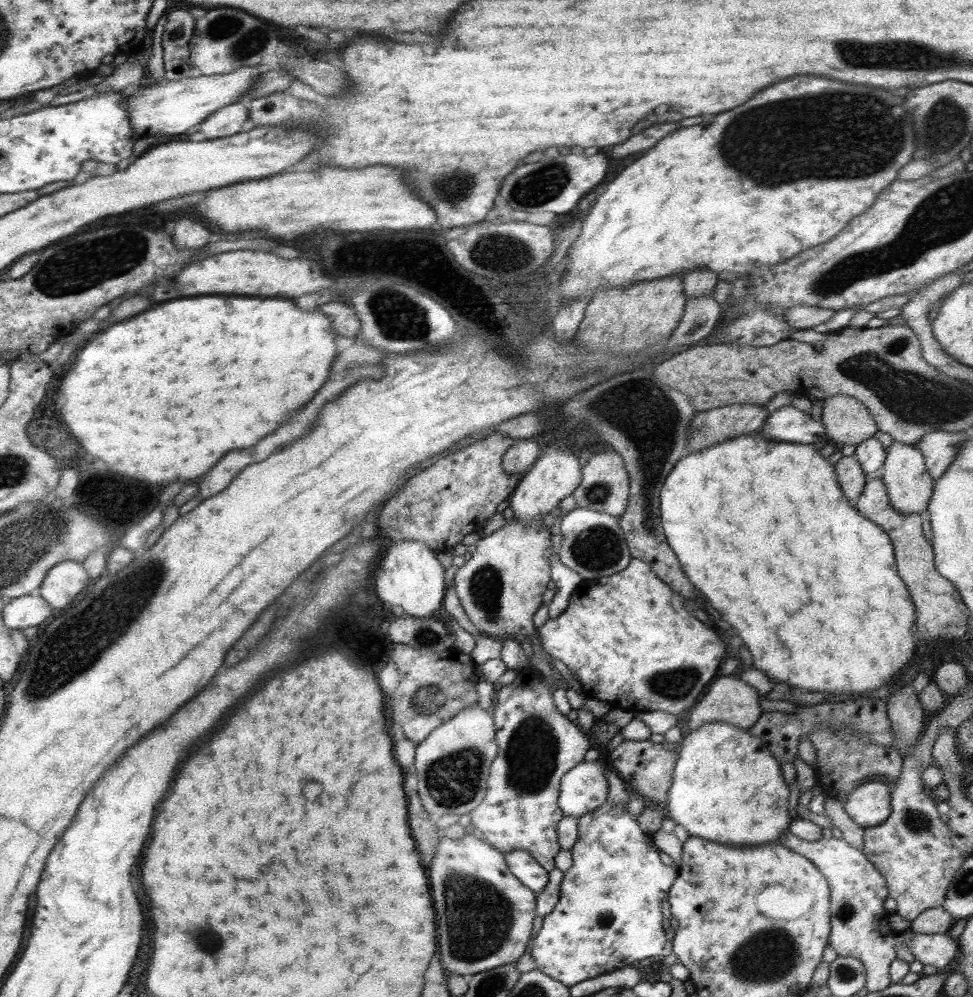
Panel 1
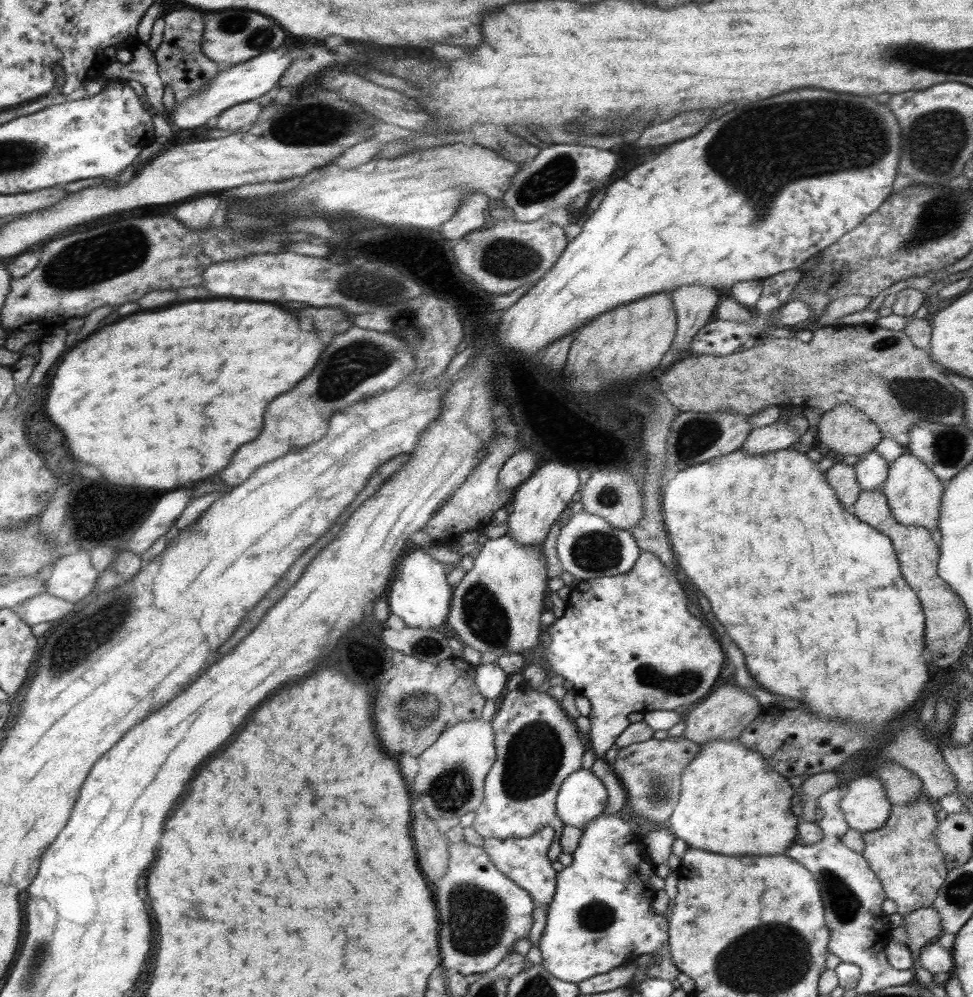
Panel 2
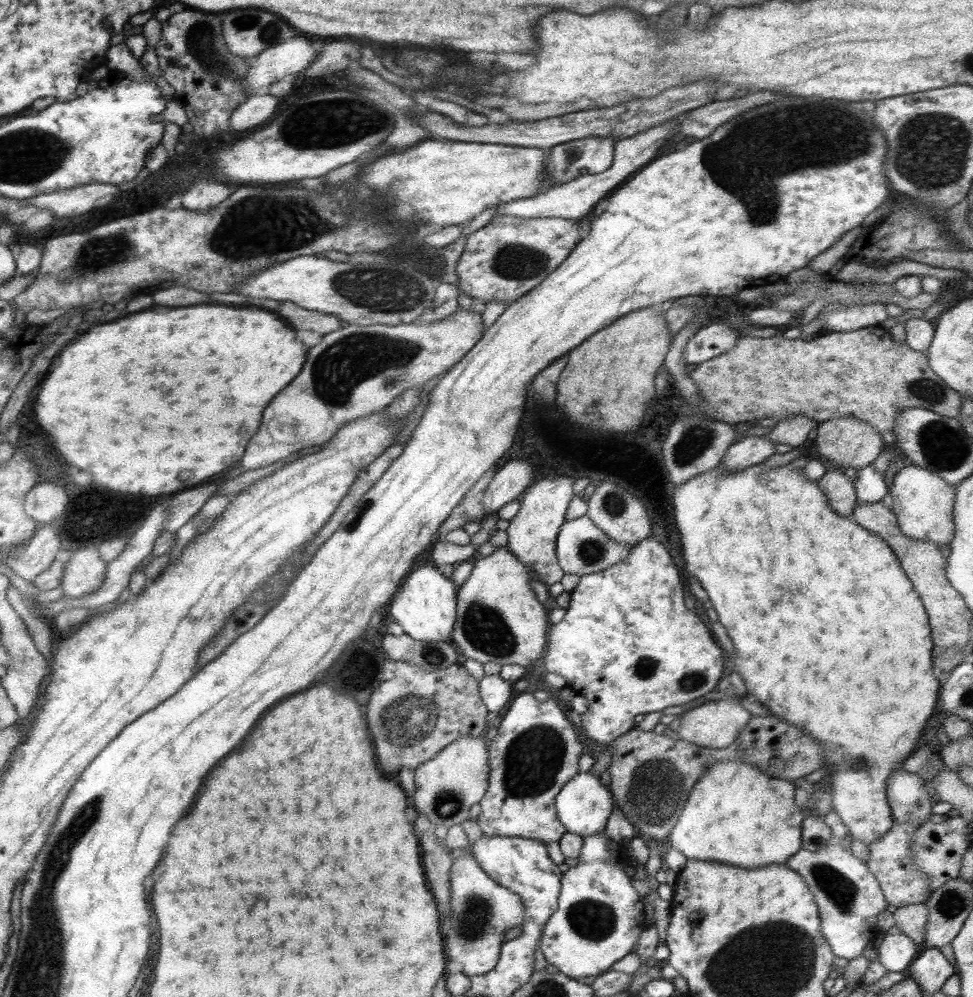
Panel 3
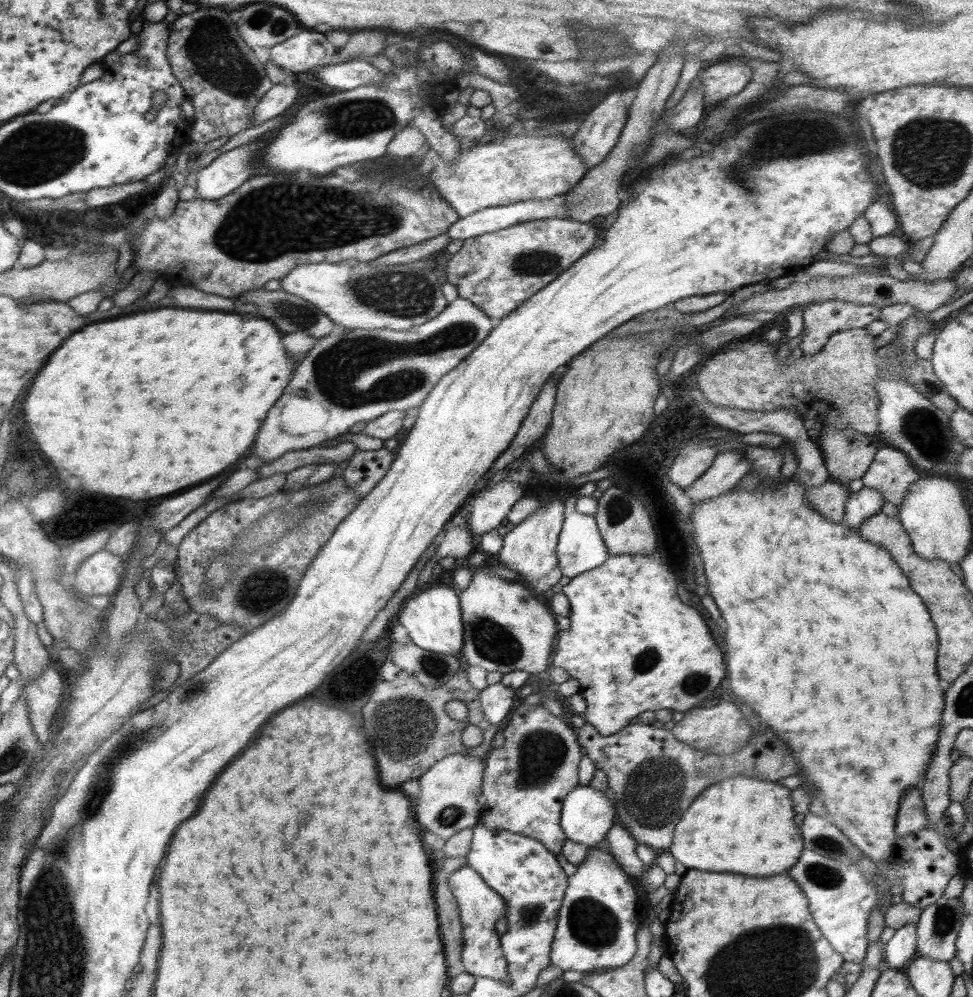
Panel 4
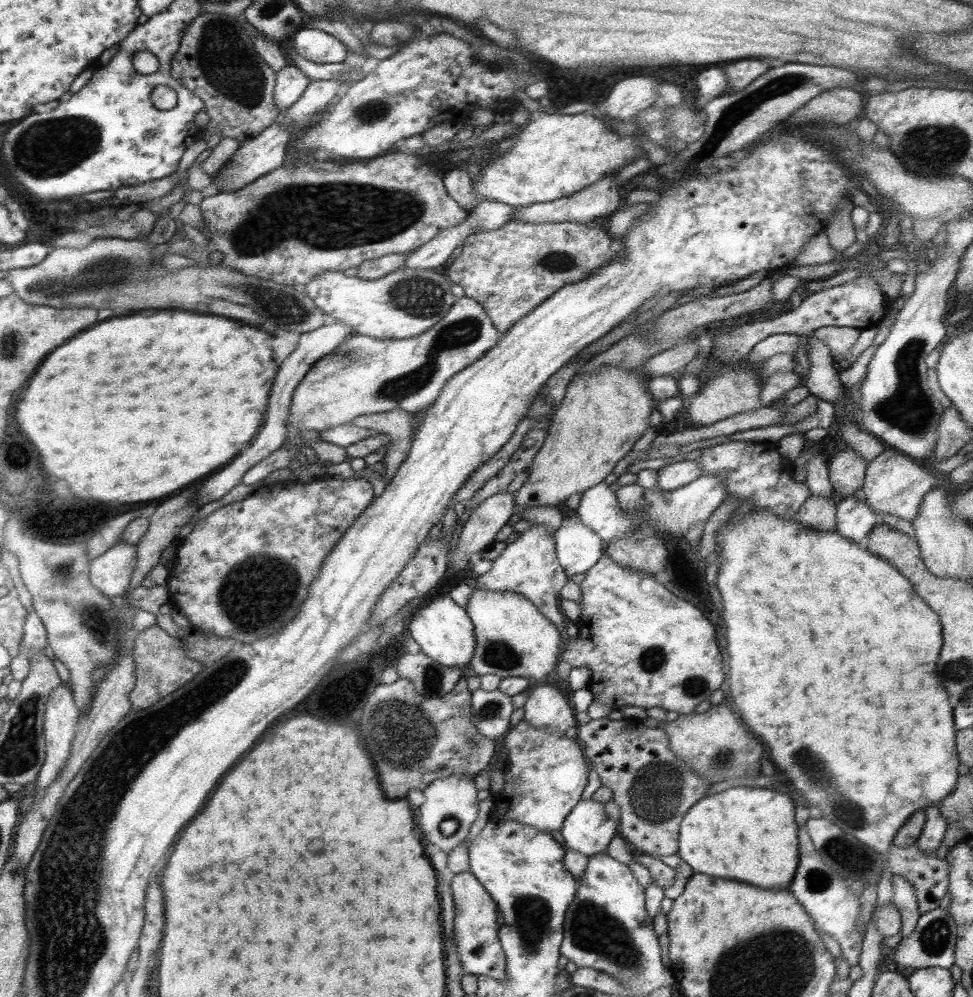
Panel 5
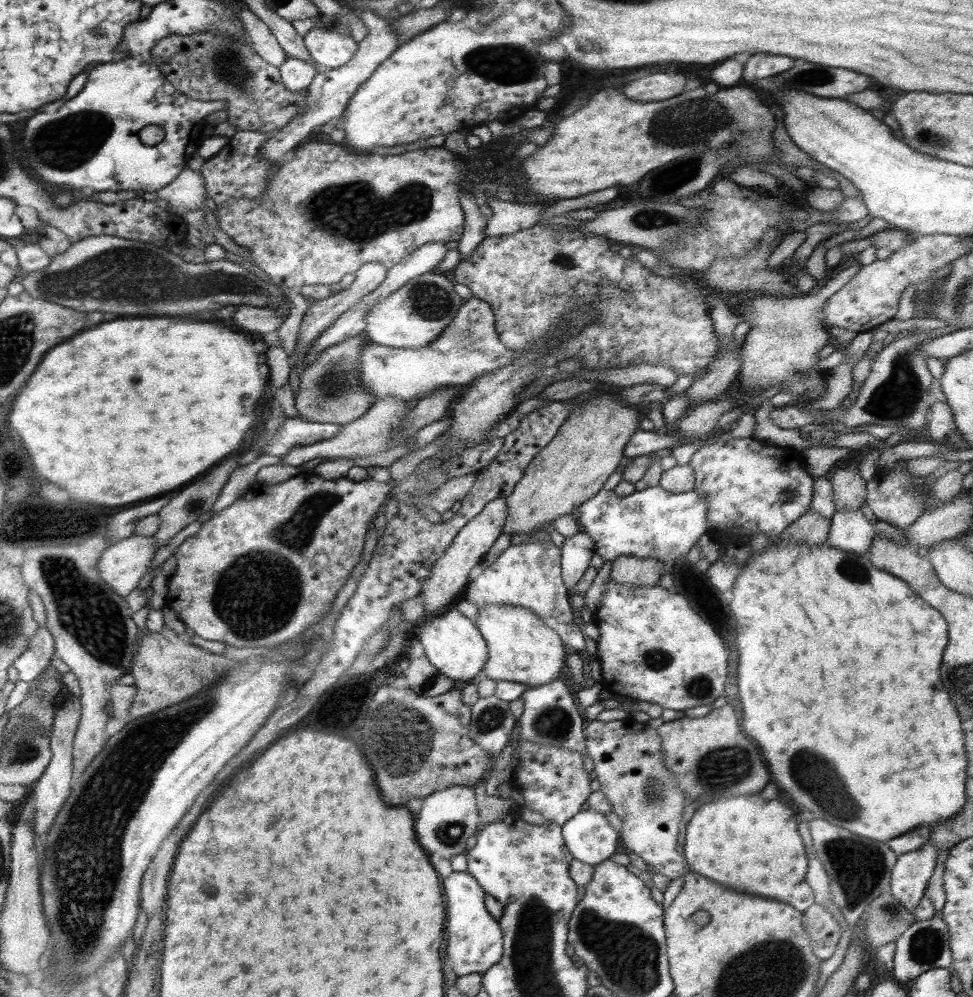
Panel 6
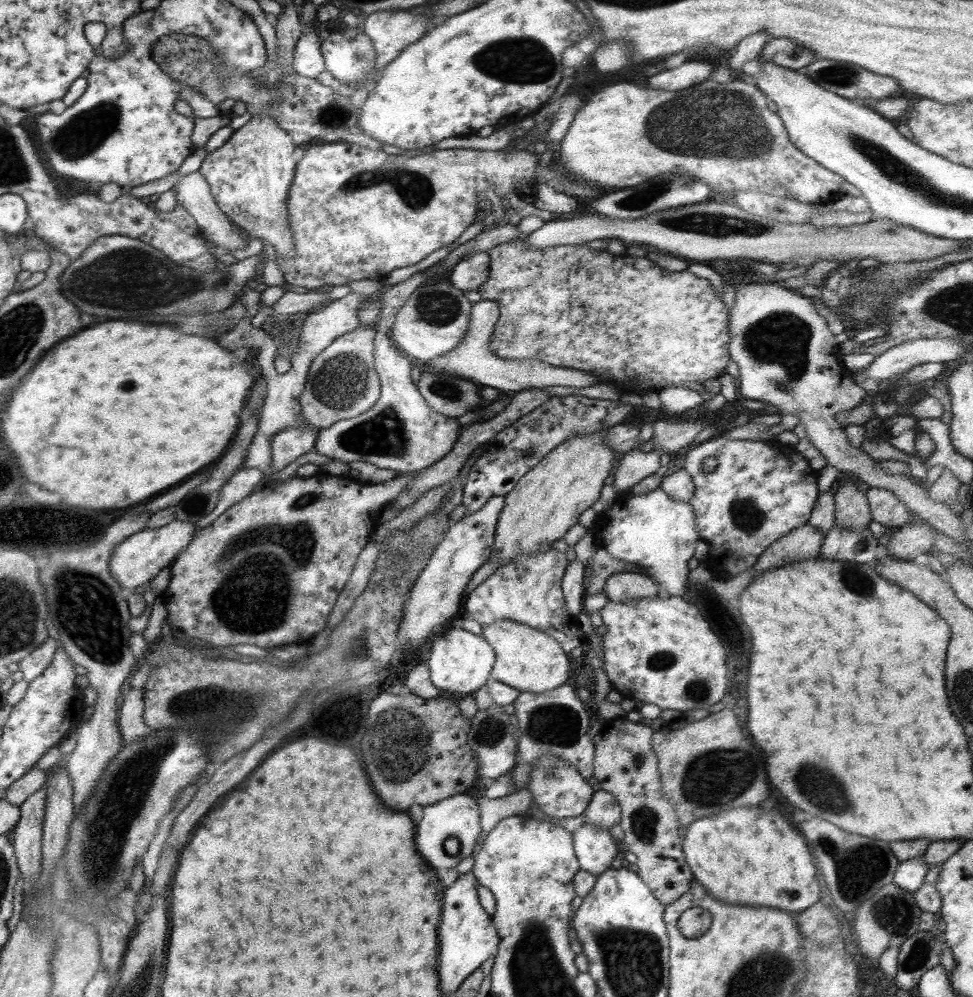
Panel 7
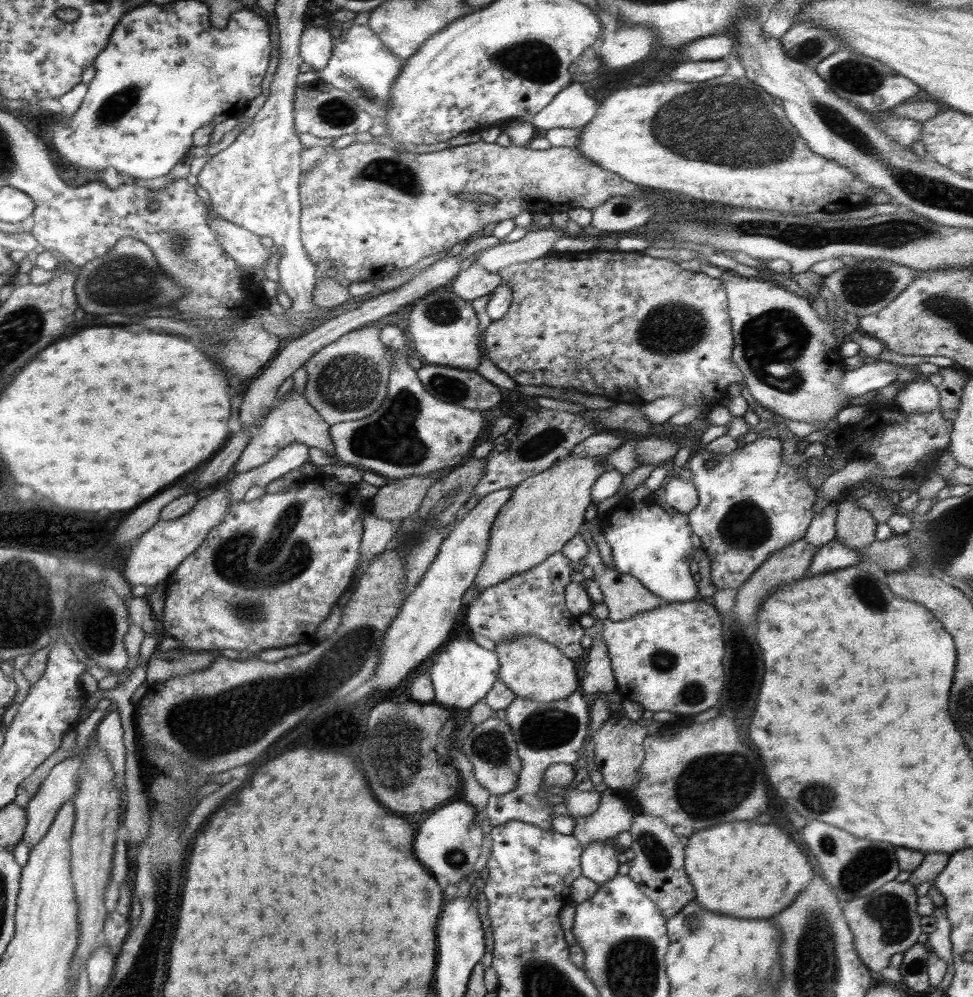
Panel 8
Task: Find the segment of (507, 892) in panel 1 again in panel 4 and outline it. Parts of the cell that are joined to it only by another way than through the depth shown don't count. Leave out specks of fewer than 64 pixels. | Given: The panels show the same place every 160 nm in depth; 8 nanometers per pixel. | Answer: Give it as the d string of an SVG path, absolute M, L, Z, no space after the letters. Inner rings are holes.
M464 865L450 874L447 883L453 892L459 910L463 936L461 961L464 964L464 970L475 977L492 980L504 979L506 981L507 960L501 947L501 938L496 933L496 927L494 927L496 921L505 918L506 903L504 899L497 892L494 892L478 872L468 865Z

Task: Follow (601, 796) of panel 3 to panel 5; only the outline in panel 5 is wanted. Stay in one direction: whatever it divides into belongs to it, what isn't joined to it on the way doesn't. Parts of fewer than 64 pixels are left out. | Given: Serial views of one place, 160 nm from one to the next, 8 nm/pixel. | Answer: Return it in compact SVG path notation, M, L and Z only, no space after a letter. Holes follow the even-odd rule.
M580 799L558 831L564 847L589 858L605 853L608 843L618 834L618 822L610 819L604 803Z

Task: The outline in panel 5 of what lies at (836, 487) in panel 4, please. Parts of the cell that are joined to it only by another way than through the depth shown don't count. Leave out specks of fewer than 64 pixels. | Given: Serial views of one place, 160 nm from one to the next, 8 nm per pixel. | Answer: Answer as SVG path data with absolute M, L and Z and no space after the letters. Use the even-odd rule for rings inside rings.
M809 495L808 500L804 501L792 519L815 530L835 531L838 501L836 496L822 498Z

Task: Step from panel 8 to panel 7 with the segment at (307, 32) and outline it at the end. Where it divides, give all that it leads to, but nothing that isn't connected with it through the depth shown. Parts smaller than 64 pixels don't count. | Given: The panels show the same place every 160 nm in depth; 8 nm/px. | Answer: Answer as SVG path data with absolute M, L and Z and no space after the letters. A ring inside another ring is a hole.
M317 33L301 35L296 41L292 67L299 75L311 79L326 70Z

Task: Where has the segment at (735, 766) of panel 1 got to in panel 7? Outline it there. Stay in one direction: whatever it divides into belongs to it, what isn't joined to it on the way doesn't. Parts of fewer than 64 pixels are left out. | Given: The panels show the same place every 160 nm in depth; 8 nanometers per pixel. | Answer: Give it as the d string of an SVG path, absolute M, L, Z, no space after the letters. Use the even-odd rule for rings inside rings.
M734 808L687 826L683 854L696 879L716 900L740 906L804 911L820 900L814 856L806 840L778 812Z

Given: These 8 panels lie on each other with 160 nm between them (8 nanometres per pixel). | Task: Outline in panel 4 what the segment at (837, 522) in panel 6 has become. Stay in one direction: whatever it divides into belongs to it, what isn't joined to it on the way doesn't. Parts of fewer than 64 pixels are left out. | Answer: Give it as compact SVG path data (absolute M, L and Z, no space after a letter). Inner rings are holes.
M864 486L860 491L850 494L846 501L842 525L858 530L859 526L871 516L881 512L885 500L878 490Z

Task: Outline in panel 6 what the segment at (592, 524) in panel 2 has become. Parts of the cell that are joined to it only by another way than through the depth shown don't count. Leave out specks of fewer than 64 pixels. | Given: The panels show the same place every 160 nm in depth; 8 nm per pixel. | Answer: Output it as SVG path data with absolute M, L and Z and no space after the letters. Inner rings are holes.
M579 530L576 535L566 537L561 549L561 576L569 592L582 580L595 552L595 542L588 533Z

